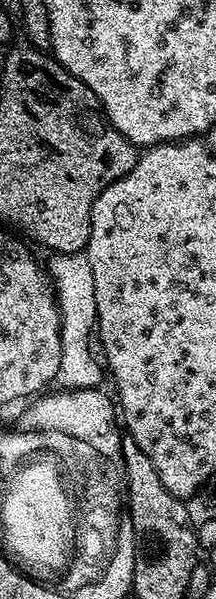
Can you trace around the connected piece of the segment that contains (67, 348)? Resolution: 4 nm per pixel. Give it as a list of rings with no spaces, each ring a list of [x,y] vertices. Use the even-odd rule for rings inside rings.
[[[86,253],[58,254],[51,259],[49,265],[49,281],[53,287],[56,303],[59,307],[59,323],[61,324],[61,368],[57,372],[55,382],[65,390],[94,390],[103,383],[105,366],[91,351],[93,335],[97,330],[95,313],[97,300],[93,292],[93,268],[89,268]]]

